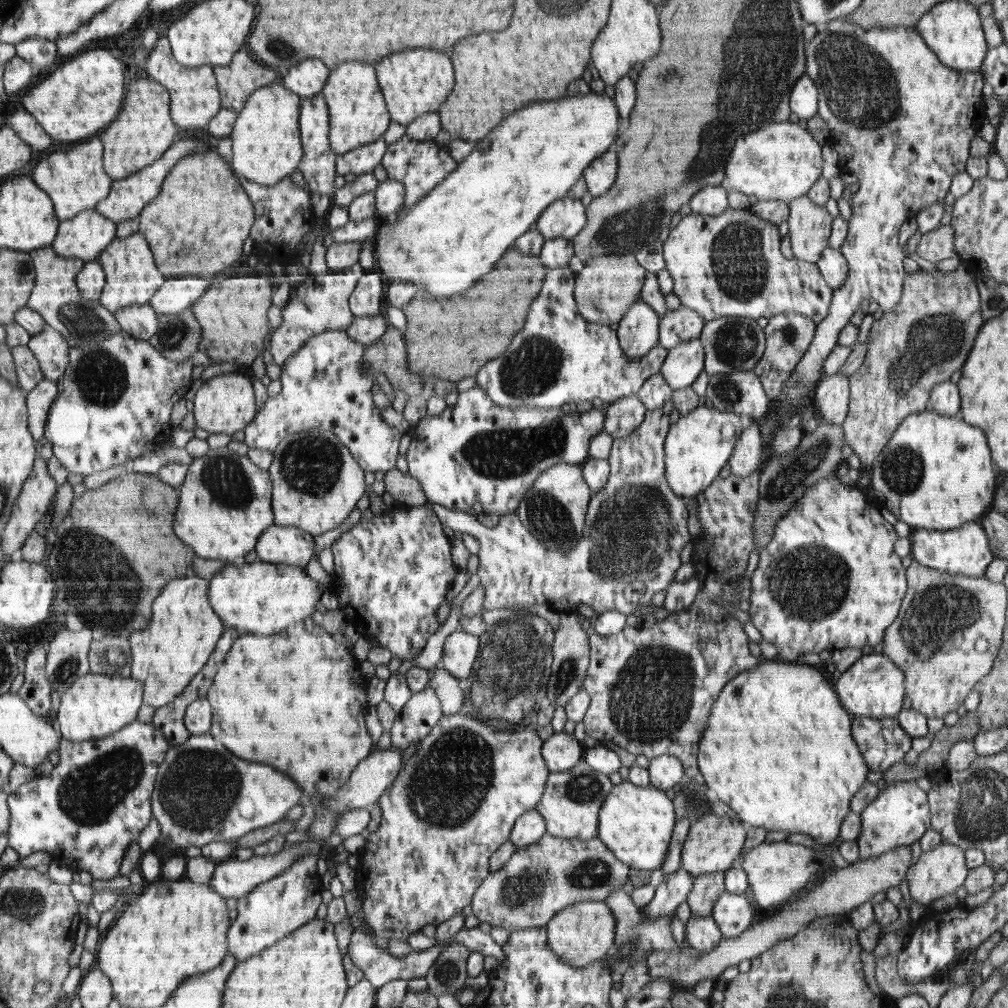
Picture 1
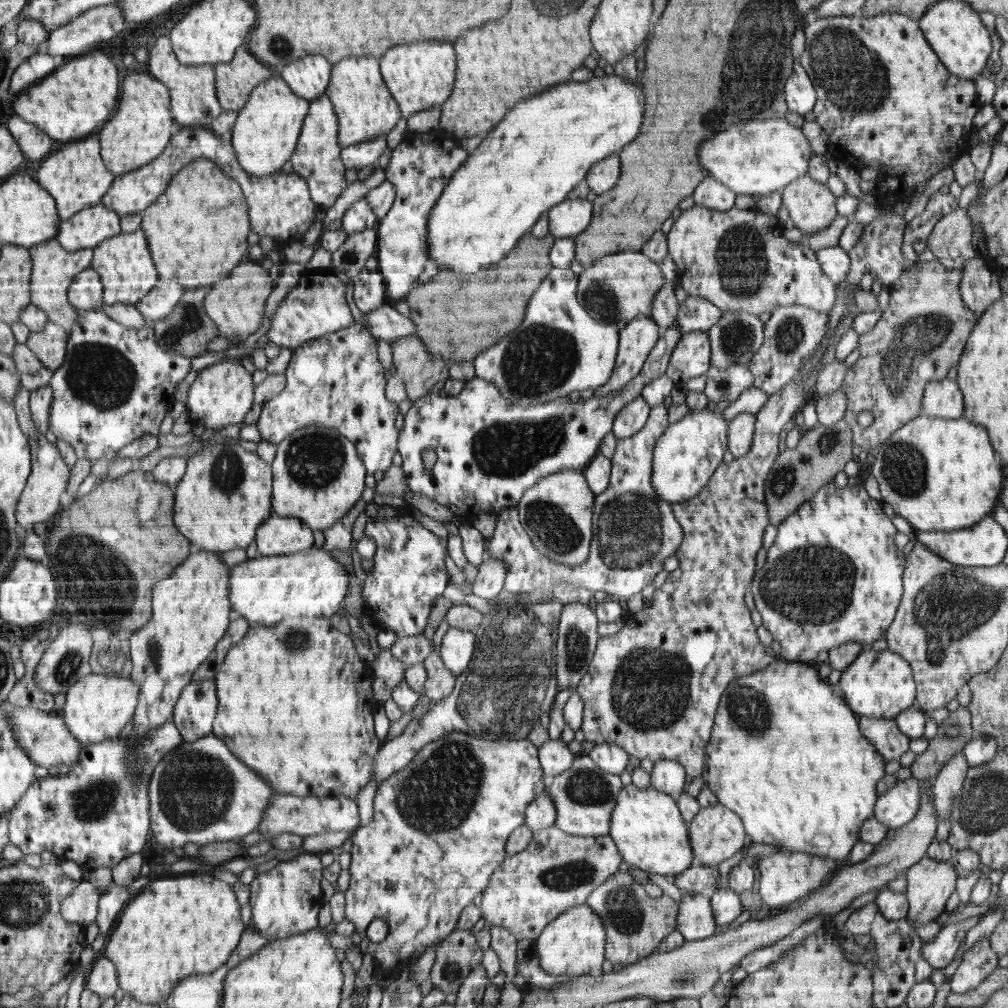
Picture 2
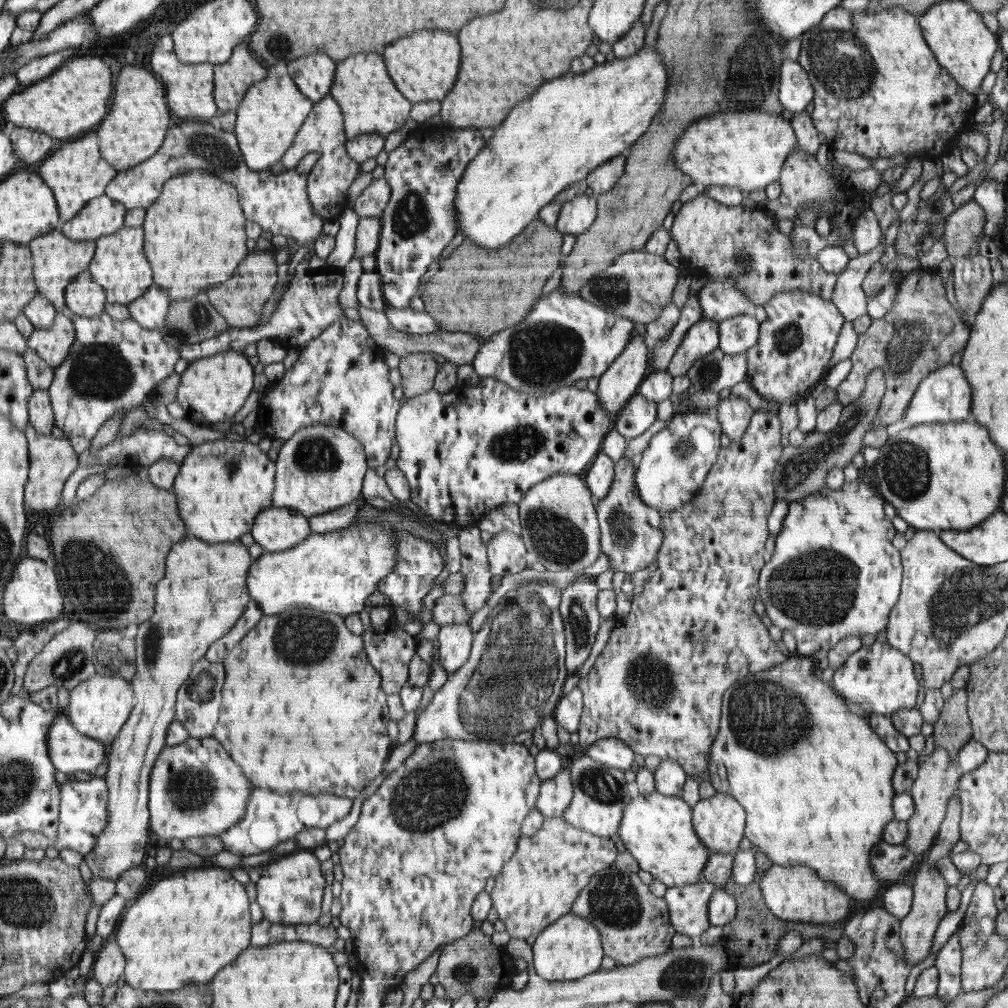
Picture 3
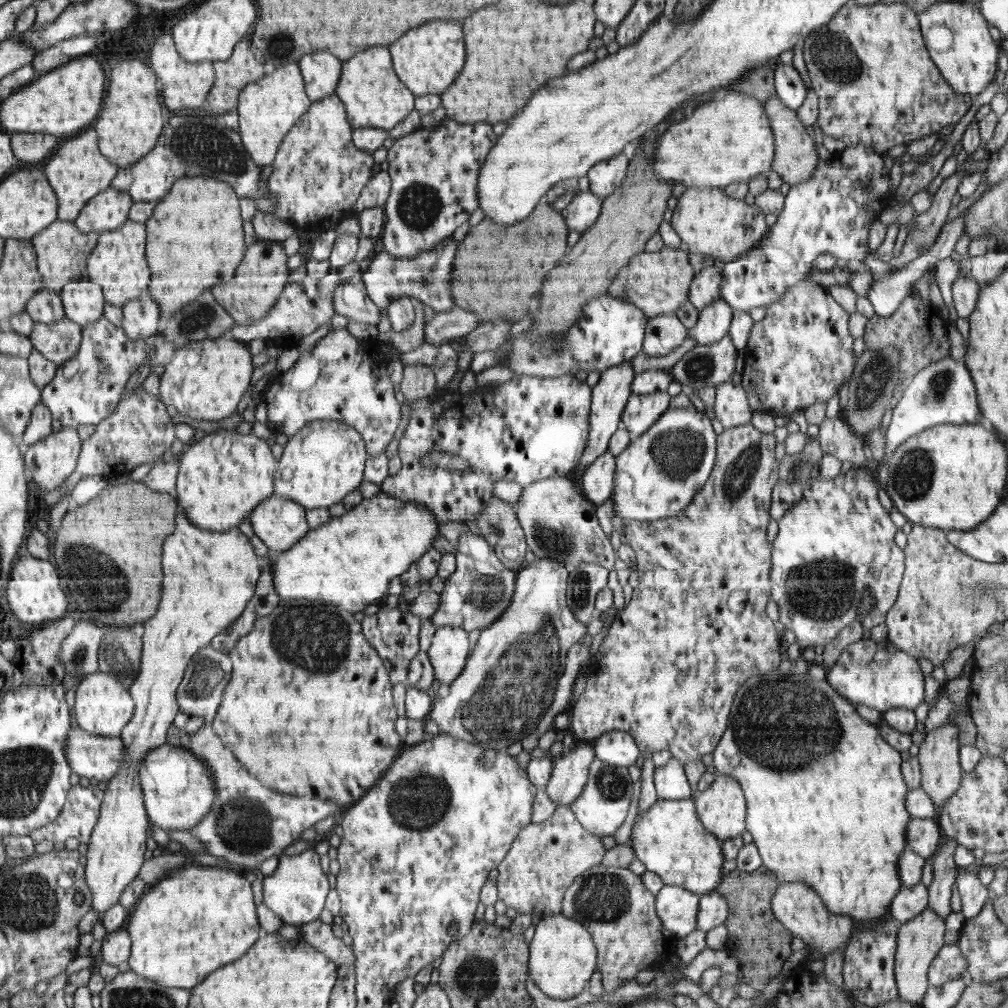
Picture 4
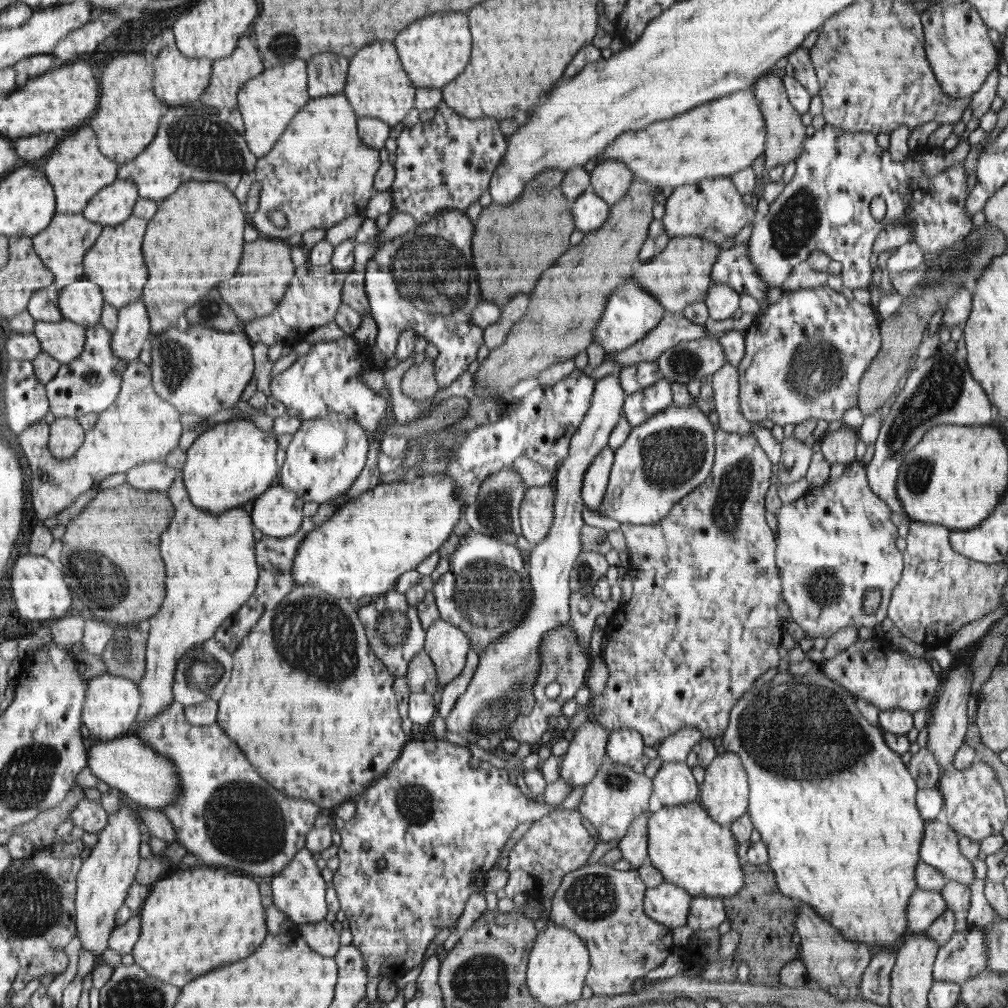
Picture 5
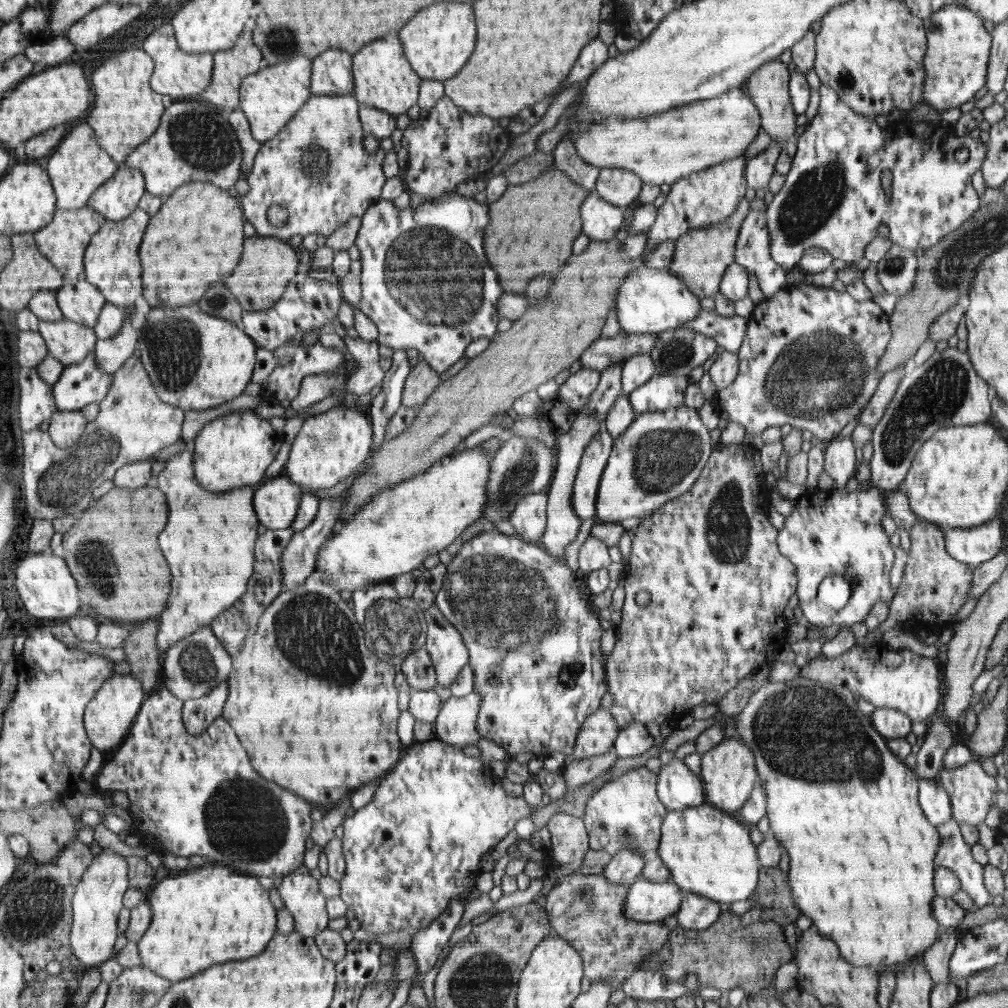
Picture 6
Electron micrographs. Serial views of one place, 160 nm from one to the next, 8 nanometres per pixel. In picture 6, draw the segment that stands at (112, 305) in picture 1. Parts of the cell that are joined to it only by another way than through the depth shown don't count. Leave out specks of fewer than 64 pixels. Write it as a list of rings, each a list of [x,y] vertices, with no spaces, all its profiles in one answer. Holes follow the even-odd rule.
[[[139,206],[126,219],[104,222],[101,230],[93,236],[84,256],[82,277],[90,284],[95,284],[108,302],[124,308],[134,305],[134,300],[142,294],[142,268],[138,258],[138,246],[142,242],[150,216]]]

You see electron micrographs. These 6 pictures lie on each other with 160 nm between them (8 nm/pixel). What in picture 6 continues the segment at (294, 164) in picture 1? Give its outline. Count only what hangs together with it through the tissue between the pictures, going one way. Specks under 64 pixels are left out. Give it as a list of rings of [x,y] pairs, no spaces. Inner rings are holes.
[[[296,56],[292,60],[268,65],[263,71],[248,75],[244,88],[239,88],[239,106],[244,112],[254,140],[260,143],[275,138],[295,117],[310,96],[310,58]]]

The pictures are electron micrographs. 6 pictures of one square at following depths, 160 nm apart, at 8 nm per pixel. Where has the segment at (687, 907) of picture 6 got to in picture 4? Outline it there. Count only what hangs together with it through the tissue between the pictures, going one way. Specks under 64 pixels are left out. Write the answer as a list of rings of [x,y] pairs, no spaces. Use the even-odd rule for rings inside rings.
[[[717,890],[701,895],[697,912],[697,929],[708,933],[727,922],[729,904]]]

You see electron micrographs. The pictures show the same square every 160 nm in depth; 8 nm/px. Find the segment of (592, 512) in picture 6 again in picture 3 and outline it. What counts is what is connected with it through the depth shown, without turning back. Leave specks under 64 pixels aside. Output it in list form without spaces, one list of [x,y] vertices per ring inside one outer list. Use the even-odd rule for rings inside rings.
[[[600,452],[590,468],[584,472],[584,480],[587,481],[587,488],[591,490],[596,504],[602,503],[602,500],[608,496],[614,482],[615,468],[616,462]]]

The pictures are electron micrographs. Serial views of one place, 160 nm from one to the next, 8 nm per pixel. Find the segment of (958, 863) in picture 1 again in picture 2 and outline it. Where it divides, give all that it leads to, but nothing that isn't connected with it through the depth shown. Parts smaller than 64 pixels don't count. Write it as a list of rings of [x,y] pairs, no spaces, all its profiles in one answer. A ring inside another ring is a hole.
[[[928,856],[922,857],[914,866],[907,869],[907,901],[909,909],[906,920],[915,930],[915,926],[922,926],[934,921],[945,912],[945,904],[948,897],[955,891],[957,878],[956,869],[949,861],[937,861]]]

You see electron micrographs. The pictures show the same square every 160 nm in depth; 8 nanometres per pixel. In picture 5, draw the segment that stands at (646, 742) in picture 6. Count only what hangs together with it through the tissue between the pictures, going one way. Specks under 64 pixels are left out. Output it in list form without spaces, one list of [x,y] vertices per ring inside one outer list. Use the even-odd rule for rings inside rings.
[[[616,728],[615,731],[610,731],[610,736],[608,736],[607,758],[622,765],[631,765],[638,758],[642,758],[644,746],[644,740],[640,733],[630,728]]]

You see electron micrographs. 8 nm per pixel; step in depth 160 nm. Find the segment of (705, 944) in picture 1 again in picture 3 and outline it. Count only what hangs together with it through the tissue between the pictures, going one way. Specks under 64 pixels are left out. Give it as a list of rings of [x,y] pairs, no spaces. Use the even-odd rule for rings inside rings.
[[[700,880],[666,889],[663,898],[667,901],[671,924],[676,927],[676,933],[697,940],[710,928],[709,900],[717,888],[715,884]]]

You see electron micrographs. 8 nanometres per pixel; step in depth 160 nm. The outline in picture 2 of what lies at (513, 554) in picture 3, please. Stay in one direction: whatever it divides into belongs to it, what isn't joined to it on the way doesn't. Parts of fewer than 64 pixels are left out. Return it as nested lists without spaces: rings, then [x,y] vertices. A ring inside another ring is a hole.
[[[487,556],[479,566],[471,594],[482,599],[499,598],[502,596],[505,580],[505,562],[499,558]]]

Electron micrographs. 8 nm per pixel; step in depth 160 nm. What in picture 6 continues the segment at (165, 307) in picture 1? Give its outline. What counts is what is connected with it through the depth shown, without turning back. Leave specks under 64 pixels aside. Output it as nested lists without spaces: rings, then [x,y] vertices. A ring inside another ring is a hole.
[[[125,314],[120,330],[113,336],[95,344],[97,365],[107,373],[116,372],[134,354],[139,344],[139,332]]]

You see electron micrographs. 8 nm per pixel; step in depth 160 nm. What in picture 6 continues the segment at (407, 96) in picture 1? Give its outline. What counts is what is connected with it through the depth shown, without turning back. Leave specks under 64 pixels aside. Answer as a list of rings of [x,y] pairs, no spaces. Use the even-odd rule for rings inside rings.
[[[448,2],[448,4],[432,4],[432,8],[424,8],[404,32],[400,32],[400,42],[404,44],[404,53],[415,69],[415,73],[421,80],[438,80],[444,82],[452,79],[452,76],[459,74],[460,68],[468,62],[474,46],[476,46],[476,26],[474,26],[474,12],[470,4],[458,4],[458,2]]]

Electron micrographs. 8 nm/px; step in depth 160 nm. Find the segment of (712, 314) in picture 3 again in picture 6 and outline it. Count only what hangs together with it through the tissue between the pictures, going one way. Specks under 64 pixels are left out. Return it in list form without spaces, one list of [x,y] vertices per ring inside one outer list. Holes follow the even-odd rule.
[[[827,84],[820,85],[820,108],[814,119],[806,125],[806,130],[799,137],[797,152],[793,158],[790,170],[785,174],[785,183],[767,206],[765,212],[766,226],[770,235],[770,255],[772,260],[779,264],[786,272],[798,266],[805,251],[810,248],[824,249],[830,254],[832,259],[844,261],[847,266],[856,263],[865,258],[864,254],[868,244],[872,239],[878,236],[878,228],[880,226],[888,226],[890,231],[890,240],[894,245],[901,245],[909,252],[916,251],[919,247],[922,249],[930,249],[931,247],[939,247],[946,239],[948,239],[954,231],[959,228],[974,216],[974,213],[981,207],[978,194],[972,187],[972,175],[978,170],[981,170],[982,163],[986,156],[986,145],[978,139],[972,139],[968,133],[962,137],[958,137],[953,131],[948,130],[948,126],[941,123],[920,122],[914,128],[910,126],[910,131],[894,132],[894,136],[884,131],[874,119],[868,119],[862,115],[856,115],[845,100],[841,100],[836,92]],[[960,147],[968,148],[969,156],[965,162],[956,161],[956,151]]]

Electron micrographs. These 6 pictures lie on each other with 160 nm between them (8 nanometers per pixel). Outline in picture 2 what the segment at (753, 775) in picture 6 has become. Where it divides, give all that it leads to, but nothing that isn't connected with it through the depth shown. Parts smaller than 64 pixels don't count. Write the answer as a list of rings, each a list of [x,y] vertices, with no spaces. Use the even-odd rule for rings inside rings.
[[[719,802],[714,806],[701,807],[687,826],[694,860],[704,866],[717,866],[744,847],[746,828],[743,820]]]

